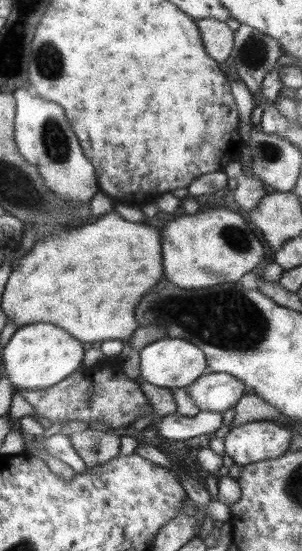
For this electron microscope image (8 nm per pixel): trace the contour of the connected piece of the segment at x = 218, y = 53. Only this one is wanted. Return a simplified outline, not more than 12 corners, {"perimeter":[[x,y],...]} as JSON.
{"perimeter":[[197,19],[206,52],[223,64],[235,32],[225,22]]}

